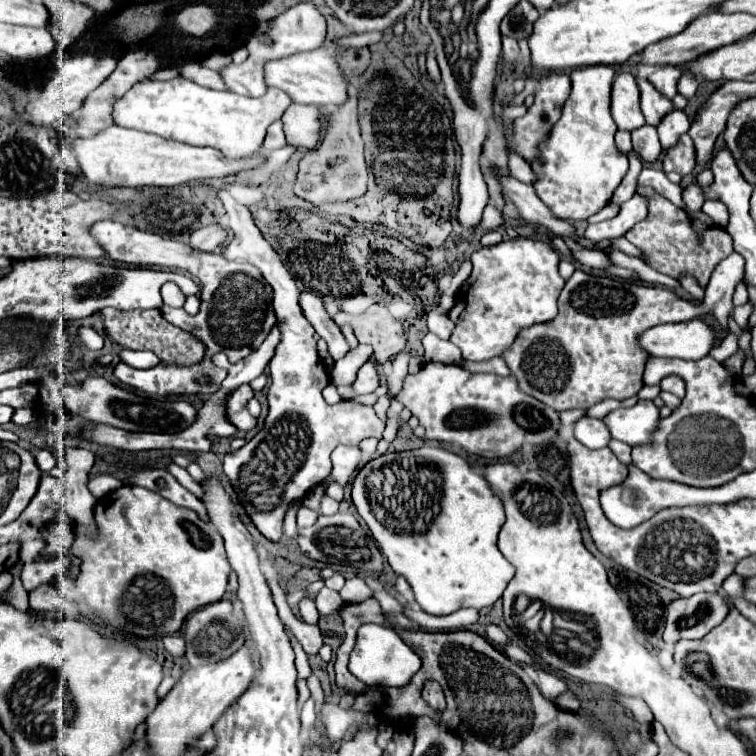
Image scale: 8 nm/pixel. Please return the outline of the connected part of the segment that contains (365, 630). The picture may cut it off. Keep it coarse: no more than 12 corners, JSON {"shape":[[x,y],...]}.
{"shape":[[362,624],[350,672],[364,684],[402,688],[420,658],[400,634]]}

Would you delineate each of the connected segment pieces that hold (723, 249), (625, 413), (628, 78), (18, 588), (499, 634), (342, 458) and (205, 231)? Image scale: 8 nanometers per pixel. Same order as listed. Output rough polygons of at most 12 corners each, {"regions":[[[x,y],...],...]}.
{"regions":[[[650,187],[648,216],[626,232],[648,266],[706,286],[734,252],[712,226],[698,238],[684,210]],[[652,400],[602,418],[628,446],[654,442],[660,410]],[[632,74],[612,84],[612,116],[618,130],[644,124],[640,90]],[[18,566],[14,568],[14,586],[10,602],[18,610],[30,610],[28,592],[18,578]],[[486,626],[486,640],[494,646],[504,646],[508,642],[498,626]],[[338,446],[332,452],[332,472],[324,484],[346,488],[360,466],[358,446]],[[206,226],[190,236],[190,246],[202,252],[218,250],[228,238],[222,226]]]}

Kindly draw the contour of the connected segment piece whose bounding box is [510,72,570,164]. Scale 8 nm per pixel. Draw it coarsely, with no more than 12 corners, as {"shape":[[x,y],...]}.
{"shape":[[542,76],[534,104],[514,120],[510,148],[528,164],[560,120],[570,76]]}

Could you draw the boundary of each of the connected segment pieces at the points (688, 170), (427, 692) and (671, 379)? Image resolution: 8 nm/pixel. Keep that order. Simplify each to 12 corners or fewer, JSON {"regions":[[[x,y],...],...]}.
{"regions":[[[688,134],[666,152],[664,172],[688,176],[696,168],[696,150]],[[438,682],[426,684],[422,696],[438,710],[446,706]],[[666,376],[660,382],[662,390],[684,396],[684,380],[680,376]]]}

